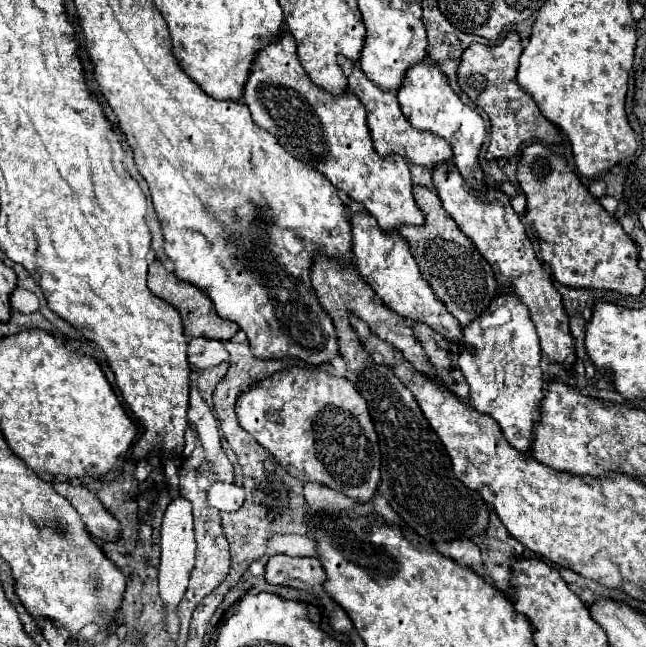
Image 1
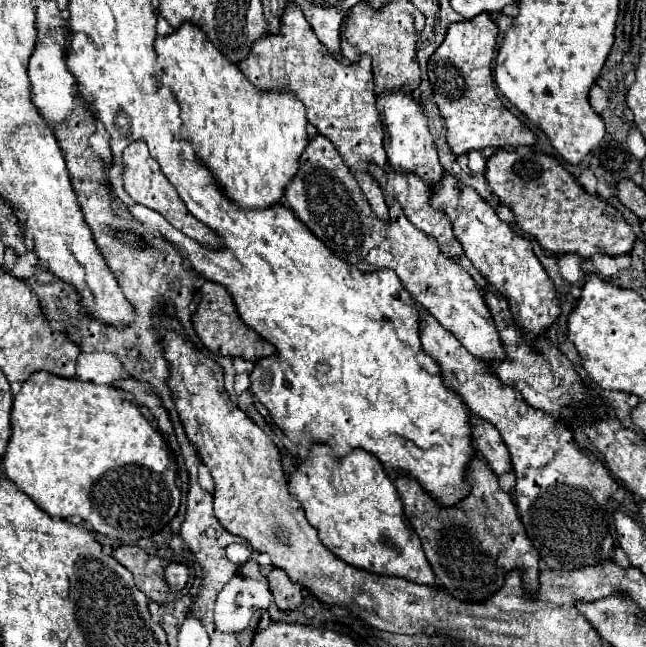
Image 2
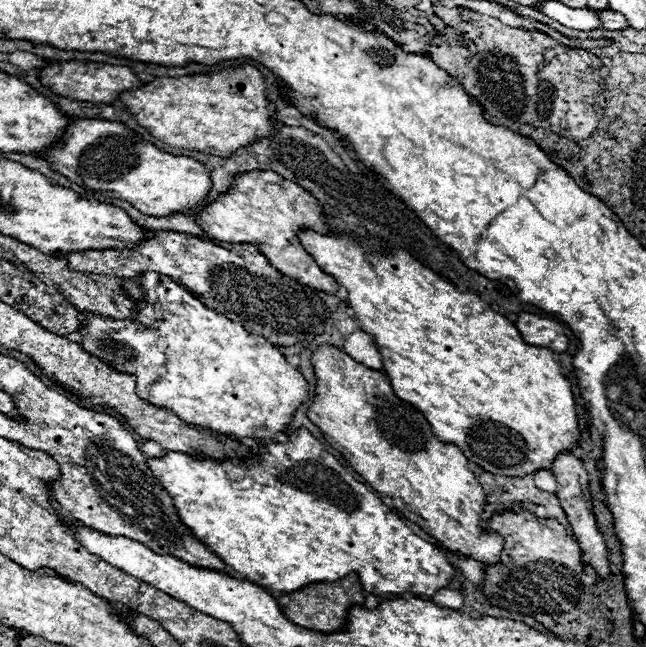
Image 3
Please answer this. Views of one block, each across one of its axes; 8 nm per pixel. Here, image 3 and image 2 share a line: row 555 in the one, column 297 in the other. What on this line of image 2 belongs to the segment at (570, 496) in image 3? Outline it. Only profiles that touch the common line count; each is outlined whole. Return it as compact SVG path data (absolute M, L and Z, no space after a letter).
M272 568L268 574L268 586L274 596L274 602L280 610L294 610L302 602L302 586L288 580L286 572L280 568Z

